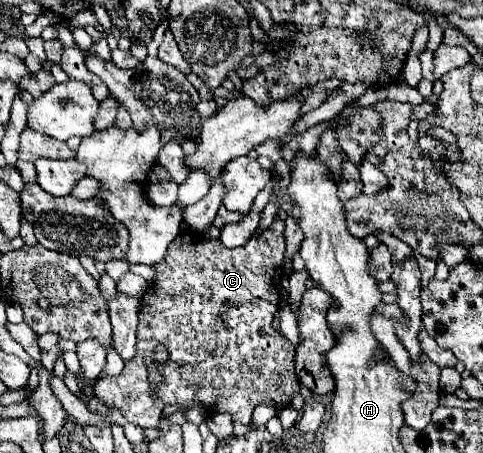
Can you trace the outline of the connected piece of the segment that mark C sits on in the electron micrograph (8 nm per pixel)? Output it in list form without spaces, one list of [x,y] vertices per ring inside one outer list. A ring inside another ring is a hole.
[[[273,221],[267,231],[253,235],[237,249],[227,249],[219,239],[207,239],[201,233],[179,233],[169,245],[165,259],[155,265],[157,279],[147,287],[141,299],[137,355],[125,363],[121,375],[99,379],[93,393],[107,407],[121,411],[129,423],[139,427],[157,427],[165,405],[205,407],[207,413],[229,413],[233,421],[241,421],[243,425],[251,423],[251,413],[257,405],[269,405],[275,411],[291,405],[291,399],[301,393],[293,367],[295,345],[273,327],[273,317],[279,311],[281,299],[279,277],[283,273],[285,257],[283,229],[283,221]],[[159,345],[169,353],[165,363],[157,363],[155,359]],[[147,359],[151,359],[163,375],[163,381],[157,387],[149,383]]]

